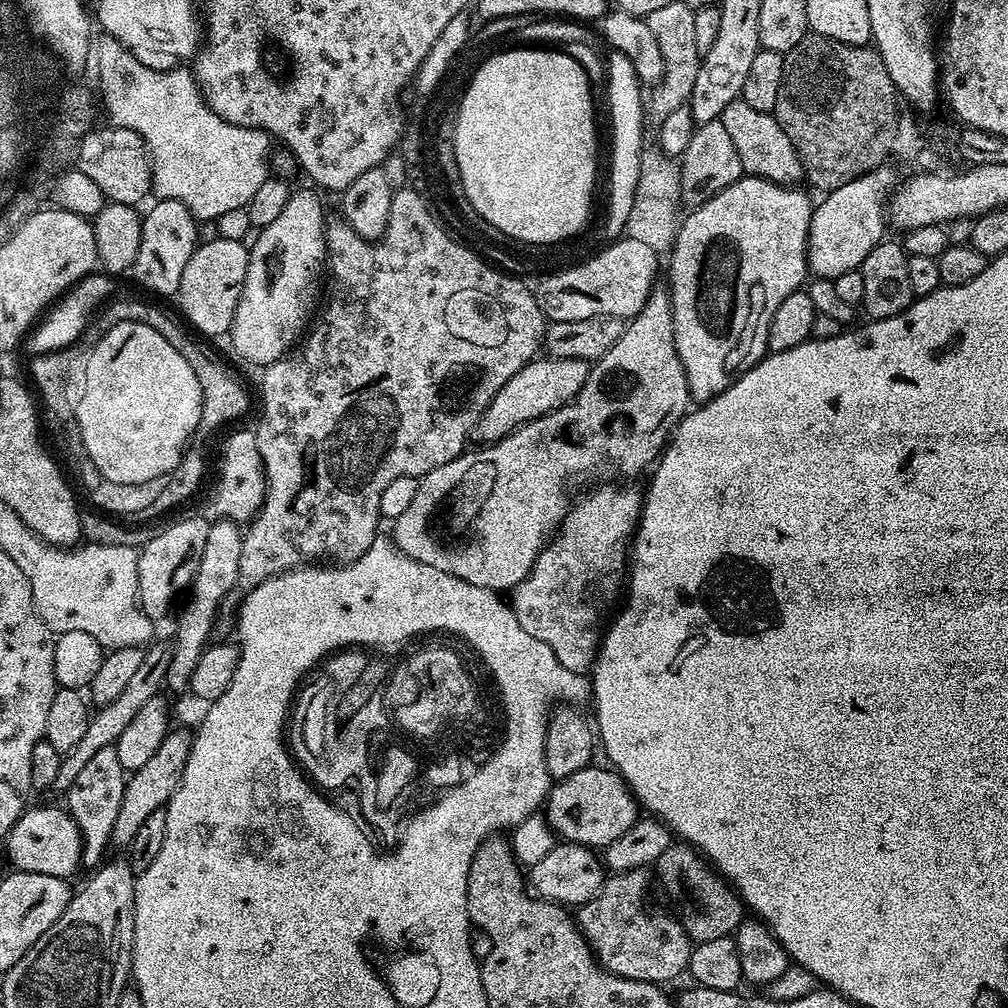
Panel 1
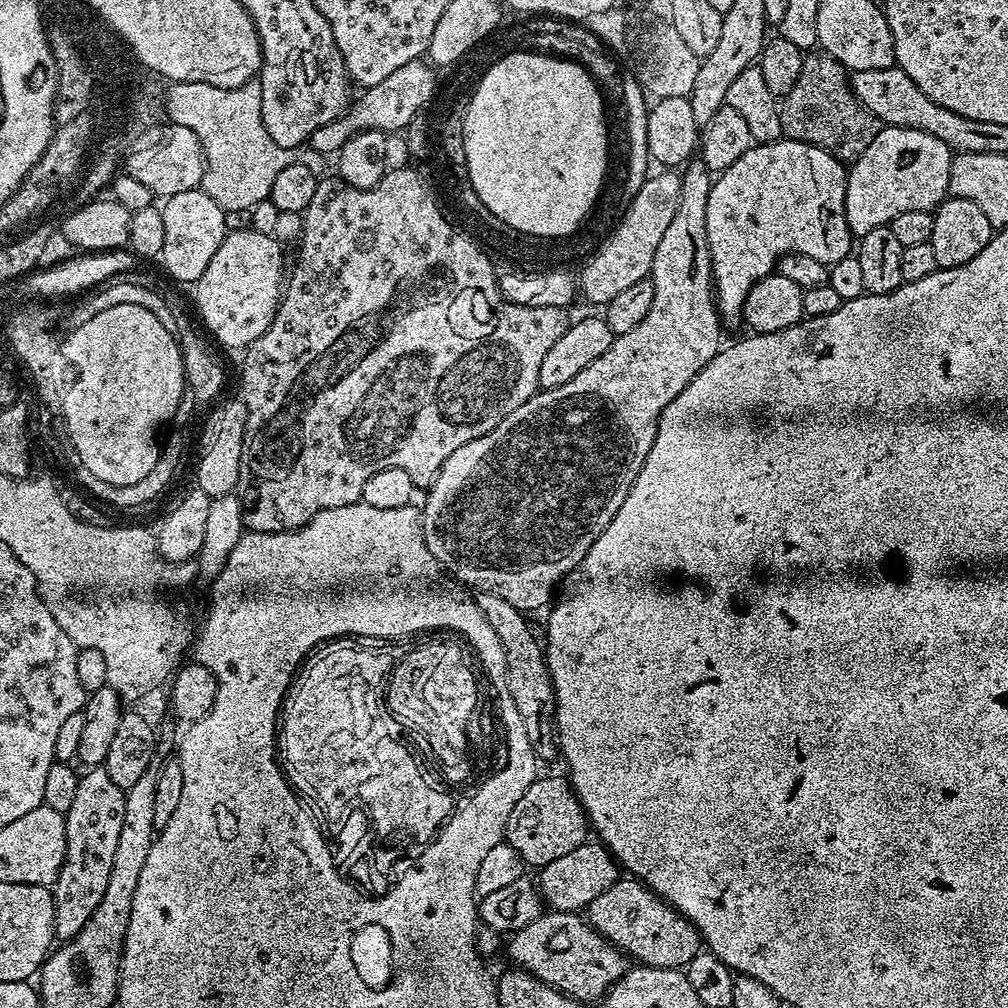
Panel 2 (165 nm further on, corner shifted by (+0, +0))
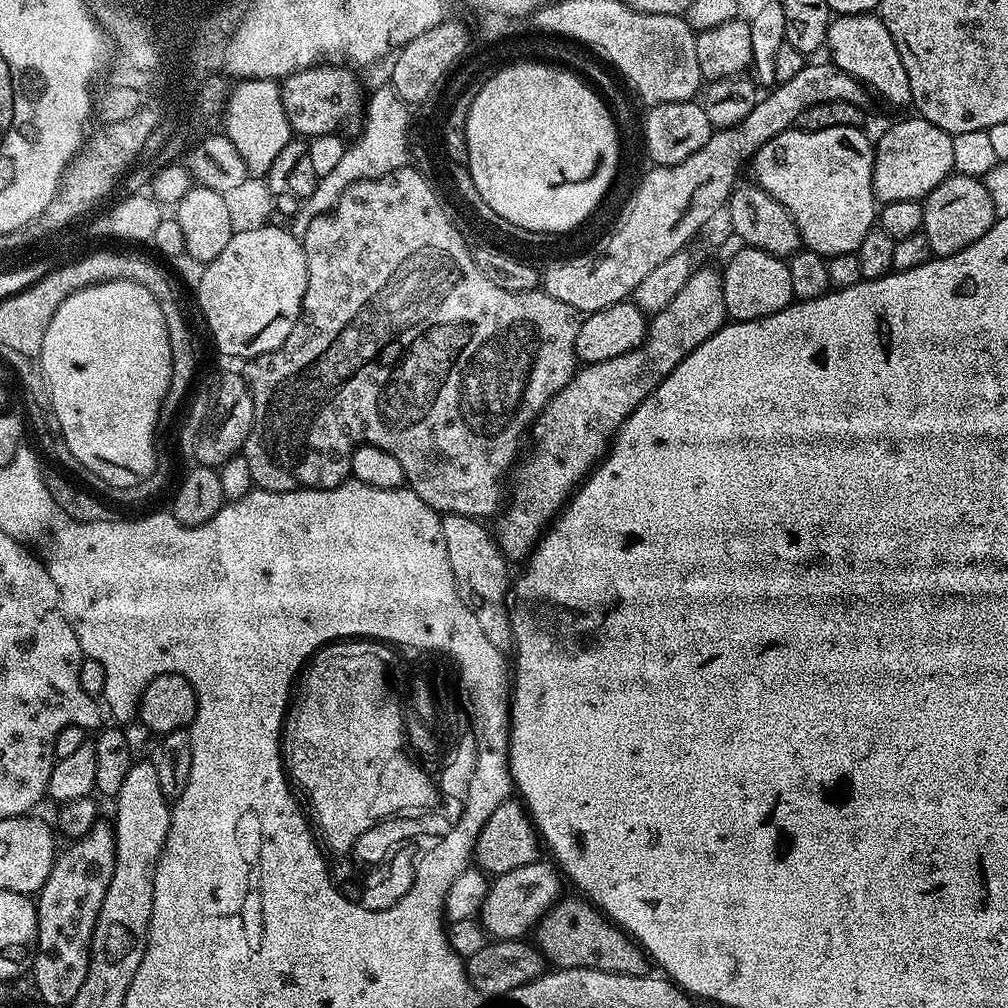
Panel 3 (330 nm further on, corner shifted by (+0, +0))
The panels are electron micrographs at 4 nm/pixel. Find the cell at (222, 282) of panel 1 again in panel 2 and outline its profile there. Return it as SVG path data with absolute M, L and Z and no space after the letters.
M248 226L241 232L229 231L214 258L210 258L210 266L202 270L202 278L196 280L194 291L200 320L220 348L243 350L266 334L282 295L280 244L276 239L275 235L253 232Z

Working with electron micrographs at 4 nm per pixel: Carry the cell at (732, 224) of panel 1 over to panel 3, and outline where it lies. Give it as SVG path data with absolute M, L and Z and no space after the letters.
M830 126L813 132L779 132L750 160L755 183L786 206L798 226L803 247L825 258L856 252L862 246L862 238L866 238L878 220L878 201L872 185L876 149L873 137L868 137L864 130L860 126Z

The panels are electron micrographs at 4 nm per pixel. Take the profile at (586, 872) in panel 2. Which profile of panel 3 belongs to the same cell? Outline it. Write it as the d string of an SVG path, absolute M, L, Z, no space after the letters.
M537 862L518 866L514 870L506 870L506 874L495 877L489 883L486 902L482 902L478 919L492 940L519 940L527 937L534 925L561 899L561 873L551 863L548 864Z

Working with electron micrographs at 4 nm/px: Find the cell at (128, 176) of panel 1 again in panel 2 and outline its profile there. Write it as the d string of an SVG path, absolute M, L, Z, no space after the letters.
M161 122L155 127L149 127L128 152L126 166L127 164L127 175L142 182L142 186L146 186L146 190L156 198L167 198L182 194L182 190L201 187L204 178L204 152L198 138L192 130L186 130L186 126L171 122Z

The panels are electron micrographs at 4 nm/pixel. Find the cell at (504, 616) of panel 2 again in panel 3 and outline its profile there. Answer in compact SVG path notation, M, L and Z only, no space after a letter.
M462 514L441 515L442 538L446 538L446 554L450 554L450 570L454 574L456 592L462 598L462 602L478 618L478 626L482 634L486 634L491 648L508 650L513 647L512 624L508 620L508 601L510 599L510 576L508 580L509 561L503 552L497 539L483 528L481 521L475 516L463 516Z

